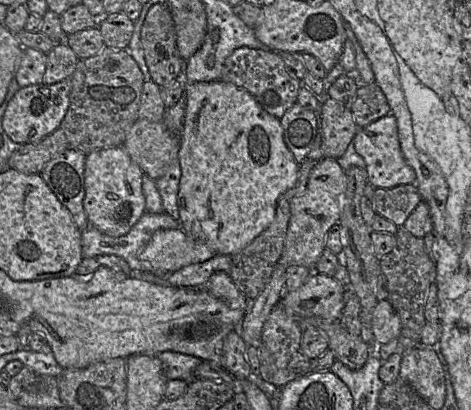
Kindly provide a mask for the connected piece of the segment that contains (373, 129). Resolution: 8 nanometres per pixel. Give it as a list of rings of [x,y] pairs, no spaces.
[[[393,114],[385,115],[364,127],[358,127],[352,142],[356,152],[365,162],[367,180],[373,188],[415,184],[416,174],[401,151],[397,121]]]

